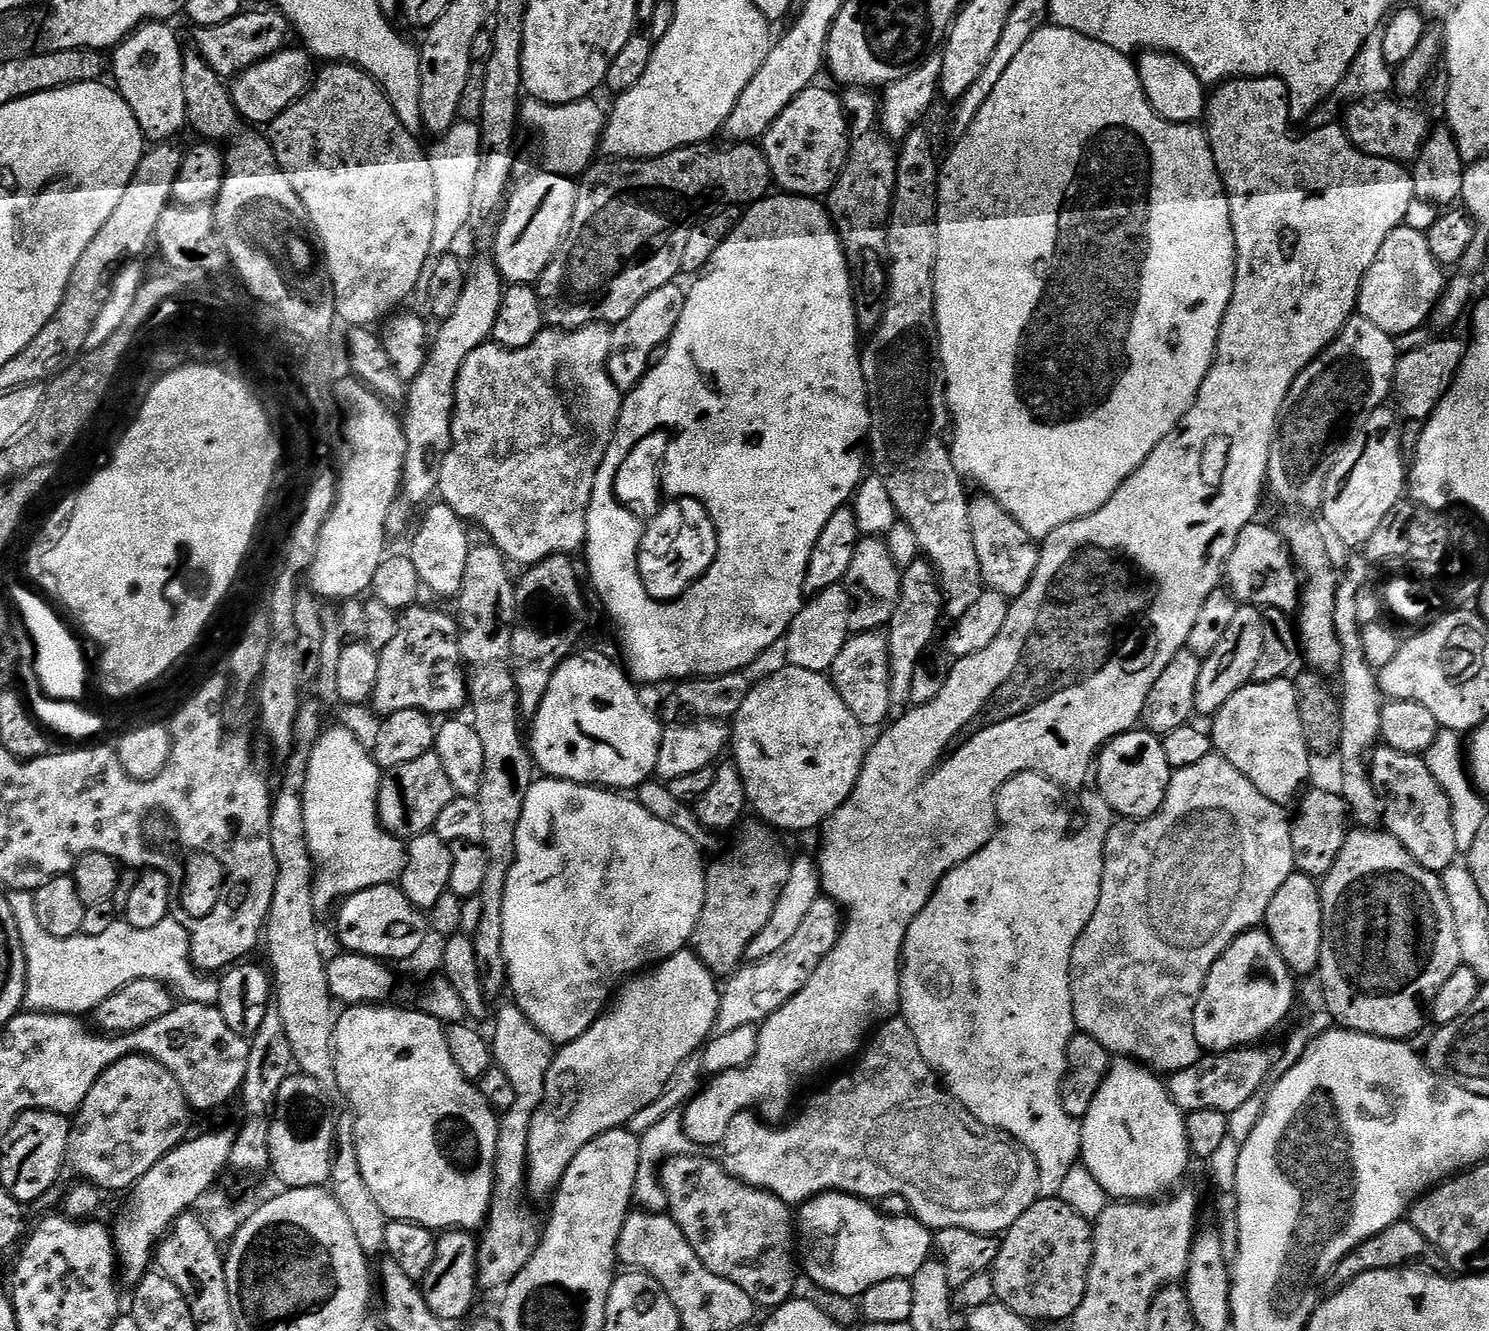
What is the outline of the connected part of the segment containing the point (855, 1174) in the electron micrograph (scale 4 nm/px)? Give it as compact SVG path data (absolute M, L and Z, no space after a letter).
M893 1018L885 1020L883 1024L879 1025L871 1033L870 1039L865 1043L858 1059L852 1066L853 1068L845 1076L838 1077L833 1084L826 1085L817 1096L810 1097L808 1105L800 1113L797 1111L791 1119L779 1126L765 1122L752 1110L734 1114L734 1122L730 1122L730 1130L726 1130L726 1138L722 1145L722 1151L724 1151L722 1163L725 1170L734 1178L738 1178L750 1186L761 1188L782 1198L782 1202L786 1202L789 1206L804 1204L813 1196L820 1196L823 1192L845 1192L869 1202L879 1202L885 1196L901 1196L906 1198L909 1213L922 1221L929 1230L957 1228L958 1230L974 1230L978 1234L987 1236L996 1236L1007 1232L1010 1226L1014 1226L1014 1222L1018 1222L1018 1218L1022 1218L1022 1214L1026 1214L1026 1210L1030 1210L1032 1203L1038 1199L1040 1190L1038 1166L1034 1162L1030 1150L1026 1150L1026 1146L1019 1144L1010 1134L999 1132L996 1128L978 1122L978 1118L974 1118L974 1114L967 1112L948 1093L948 1089L940 1083L936 1073L926 1062L926 1058L922 1058L922 1050L918 1050L918 1042L914 1042L914 1030L910 1030L910 1026L904 1019Z

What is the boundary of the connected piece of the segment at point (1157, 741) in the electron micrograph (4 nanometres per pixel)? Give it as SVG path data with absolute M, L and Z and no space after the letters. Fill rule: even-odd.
M1133 730L1115 736L1100 749L1094 761L1094 784L1096 780L1099 799L1105 800L1117 817L1145 820L1162 806L1173 771L1166 762L1163 739L1147 730Z

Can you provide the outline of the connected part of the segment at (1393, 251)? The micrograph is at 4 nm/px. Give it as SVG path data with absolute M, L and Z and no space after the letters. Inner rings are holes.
M1401 226L1386 234L1386 242L1382 242L1374 262L1370 262L1370 270L1366 270L1362 278L1356 306L1359 315L1395 338L1425 327L1445 287L1445 269L1441 268L1434 254L1430 254L1427 235Z

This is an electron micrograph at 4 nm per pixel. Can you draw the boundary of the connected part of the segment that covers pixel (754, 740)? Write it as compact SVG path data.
M791 666L783 667L778 669L773 676L766 677L761 684L759 682L753 683L752 688L746 694L746 702L742 702L738 714L730 724L730 752L736 755L734 763L736 769L742 774L742 782L746 786L751 811L756 811L760 815L757 817L763 823L777 830L785 828L788 832L804 832L807 828L819 829L824 821L828 819L828 816L834 814L834 810L841 808L846 802L846 798L850 798L864 765L864 753L866 751L864 736L866 736L866 730L858 722L858 718L854 718L854 714L850 714L850 706L846 706L846 702L842 702L842 694L838 694L838 690L825 673L802 670Z

